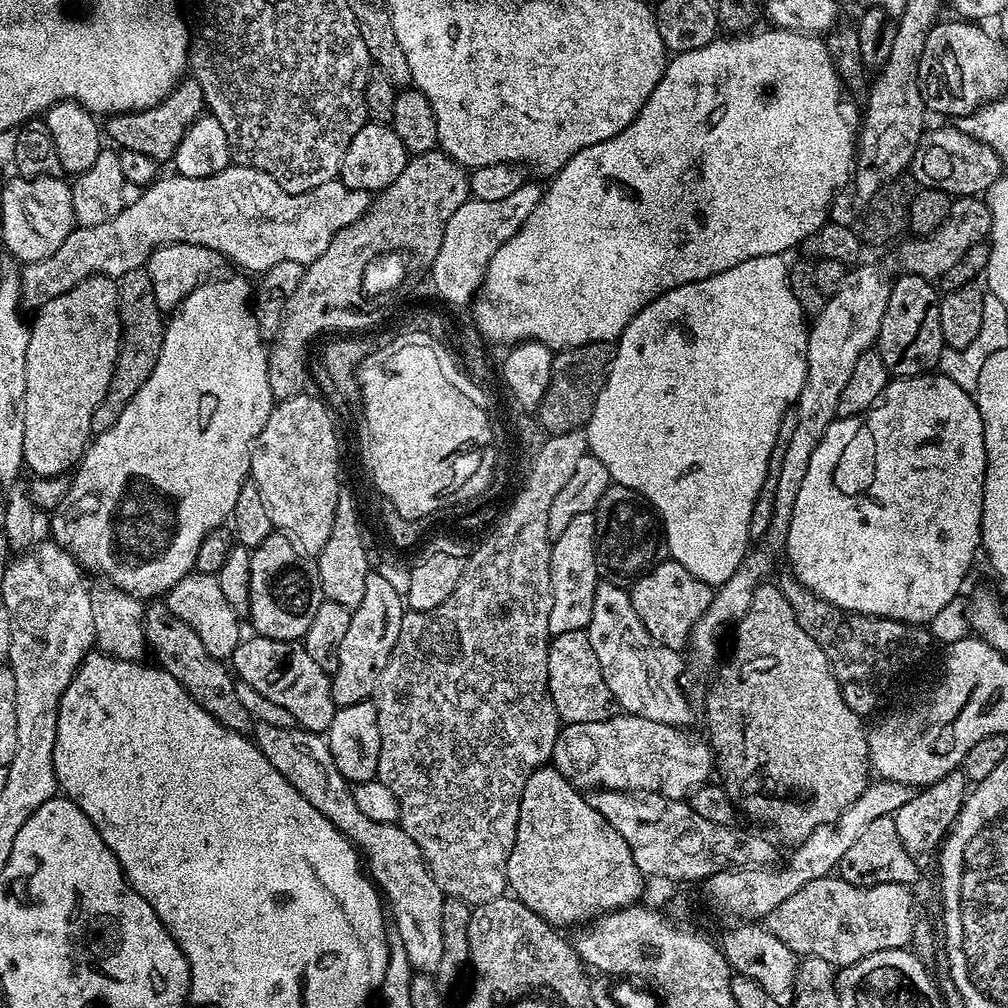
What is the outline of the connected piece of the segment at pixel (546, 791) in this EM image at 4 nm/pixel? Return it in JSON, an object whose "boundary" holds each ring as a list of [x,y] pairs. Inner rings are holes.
{"boundary":[[[554,766],[535,768],[522,790],[514,850],[506,862],[511,895],[560,930],[567,924],[587,925],[617,908],[629,908],[643,897],[646,883],[622,834],[594,810],[591,799],[580,796]]]}

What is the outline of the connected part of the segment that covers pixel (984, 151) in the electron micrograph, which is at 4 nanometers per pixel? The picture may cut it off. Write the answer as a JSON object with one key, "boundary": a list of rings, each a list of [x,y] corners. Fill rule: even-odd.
{"boundary":[[[958,126],[925,131],[912,159],[910,175],[920,188],[937,188],[953,198],[987,193],[1002,169],[998,154],[989,144],[970,138]]]}

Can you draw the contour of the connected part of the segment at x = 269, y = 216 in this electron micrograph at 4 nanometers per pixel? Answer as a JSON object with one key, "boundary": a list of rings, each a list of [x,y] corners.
{"boundary":[[[232,164],[218,174],[210,174],[210,178],[171,175],[161,175],[153,180],[141,191],[138,202],[125,204],[114,218],[89,228],[73,227],[66,242],[62,242],[62,246],[58,246],[50,258],[23,265],[20,273],[20,299],[23,307],[39,310],[46,302],[50,302],[50,298],[66,294],[66,290],[78,286],[78,282],[91,276],[119,278],[130,270],[145,267],[148,257],[163,244],[197,244],[209,248],[220,253],[225,261],[233,260],[240,267],[237,269],[248,274],[262,274],[270,270],[270,266],[278,266],[278,262],[298,262],[307,266],[326,254],[330,242],[346,226],[358,222],[358,218],[366,215],[370,203],[369,193],[352,190],[338,178],[314,190],[290,194],[282,190],[282,186],[278,186],[270,174],[241,164]]]}

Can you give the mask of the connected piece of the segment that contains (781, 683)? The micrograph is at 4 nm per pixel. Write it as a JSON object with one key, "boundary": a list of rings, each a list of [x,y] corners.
{"boundary":[[[765,582],[756,587],[750,602],[750,610],[746,610],[744,617],[736,621],[734,631],[736,631],[736,637],[732,640],[732,653],[729,654],[725,664],[723,661],[719,665],[715,673],[717,676],[713,678],[712,685],[708,688],[708,701],[704,704],[704,712],[708,715],[708,728],[712,731],[710,747],[715,767],[718,769],[718,780],[724,793],[731,798],[743,815],[745,812],[750,819],[757,820],[760,824],[773,824],[777,834],[782,839],[789,840],[789,845],[795,846],[811,834],[819,824],[834,823],[868,789],[870,761],[866,724],[862,717],[854,714],[854,710],[850,710],[850,706],[846,706],[842,698],[842,690],[832,673],[830,662],[826,654],[822,654],[822,646],[818,646],[818,642],[814,642],[814,638],[810,638],[810,634],[806,634],[806,630],[798,626],[798,618],[794,618],[794,610],[790,610],[790,602],[786,602],[786,598],[780,593],[775,583]]]}

